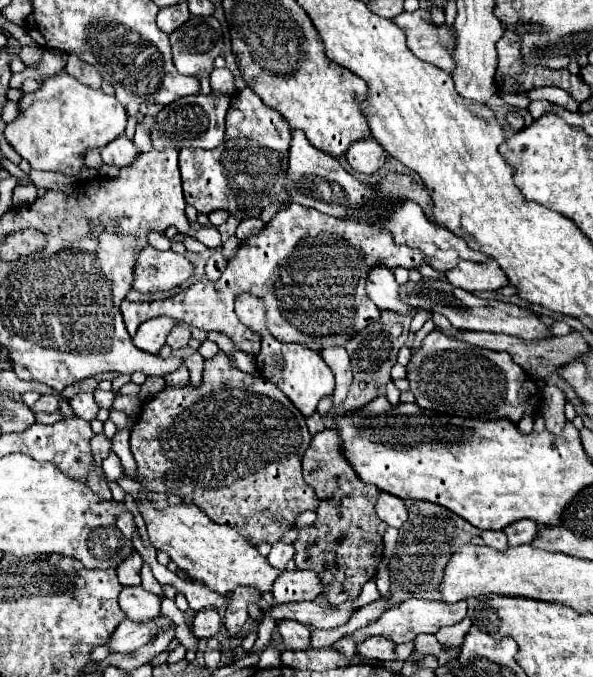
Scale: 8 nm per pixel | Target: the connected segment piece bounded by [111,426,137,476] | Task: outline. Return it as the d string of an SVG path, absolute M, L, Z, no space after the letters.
M127 426L127 428L123 428L123 430L117 430L115 438L111 440L111 448L113 448L113 452L119 456L125 474L127 474L127 476L133 476L135 470L137 470L137 466L135 466L135 460L133 460L131 450L129 450L129 432L131 432L131 426Z

